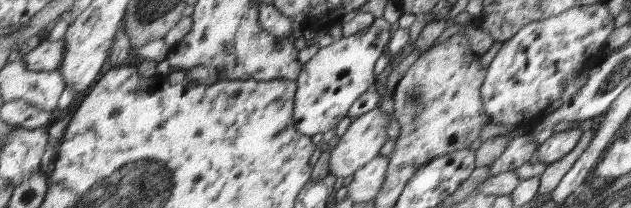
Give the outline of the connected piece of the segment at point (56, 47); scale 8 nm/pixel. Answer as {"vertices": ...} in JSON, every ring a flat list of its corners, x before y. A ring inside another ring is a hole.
{"vertices":[[66,36,59,40,51,41,47,37,36,50,22,56,28,70,53,71,62,67,66,57]]}

